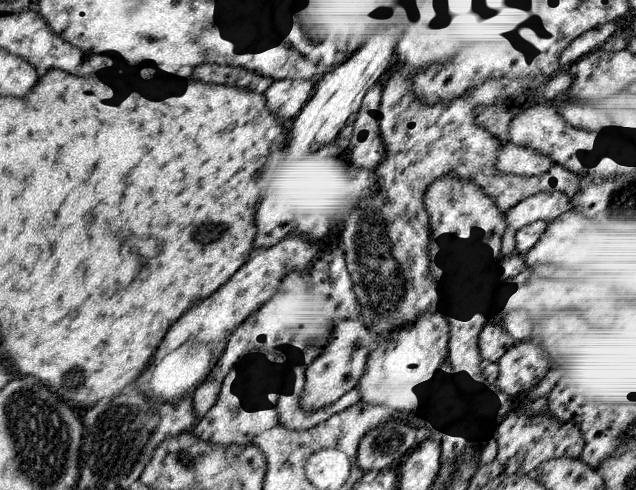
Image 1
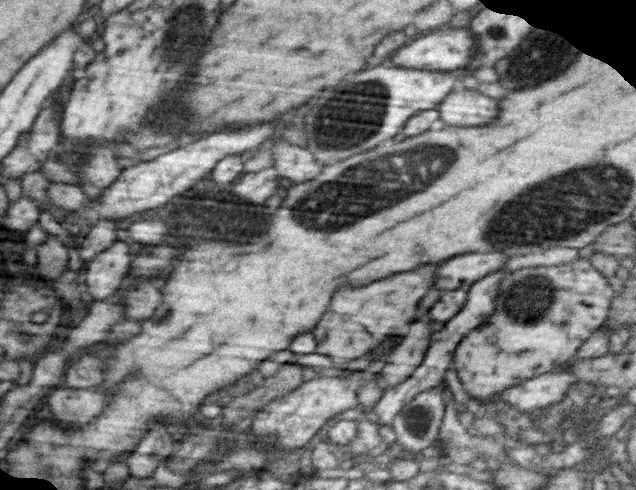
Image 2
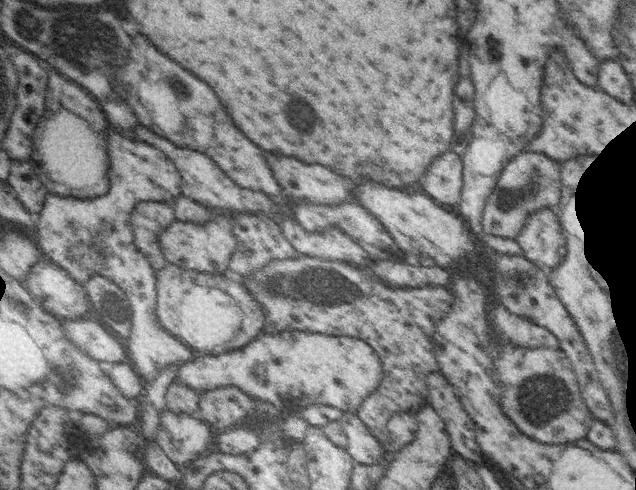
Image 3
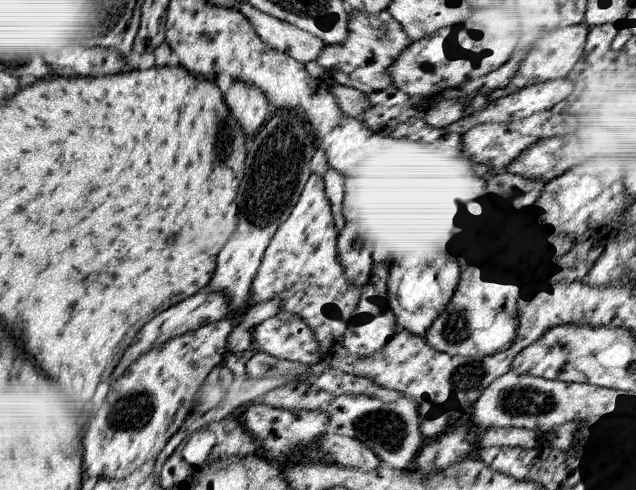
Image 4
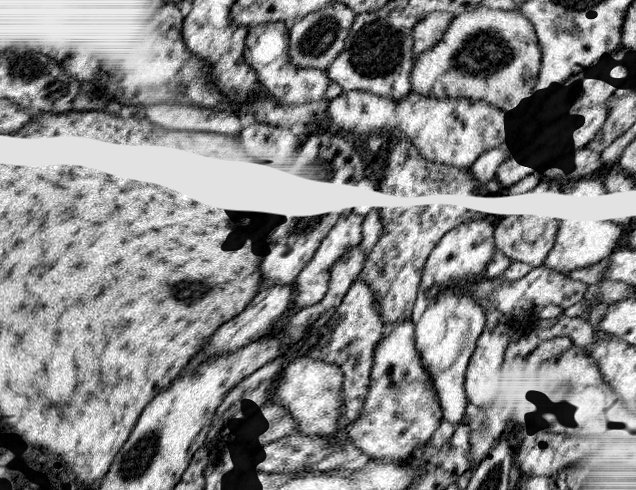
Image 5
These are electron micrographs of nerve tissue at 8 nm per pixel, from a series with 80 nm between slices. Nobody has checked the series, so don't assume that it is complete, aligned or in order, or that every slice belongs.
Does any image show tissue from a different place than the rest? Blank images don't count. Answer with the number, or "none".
2

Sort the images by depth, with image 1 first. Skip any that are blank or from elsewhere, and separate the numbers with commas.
1, 3, 5, 4

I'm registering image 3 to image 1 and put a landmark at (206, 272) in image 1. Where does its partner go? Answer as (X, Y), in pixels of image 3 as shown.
(257, 120)

